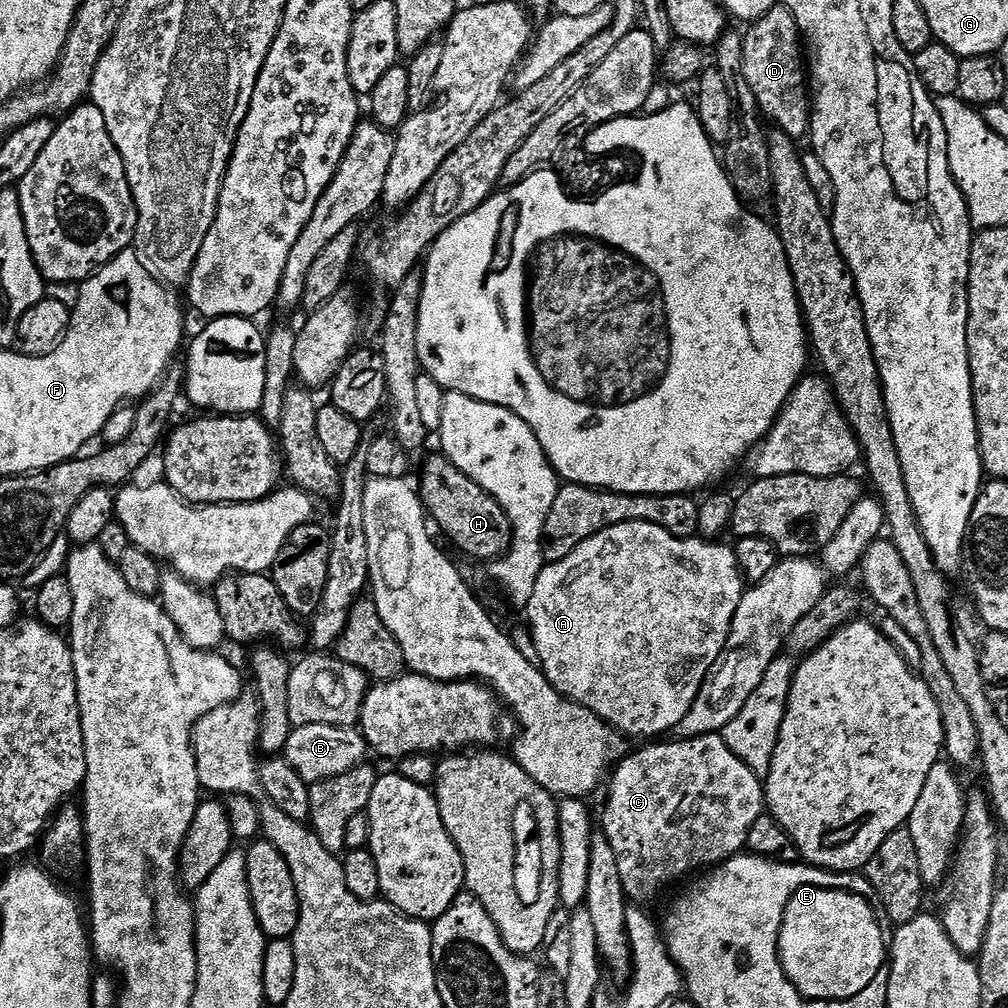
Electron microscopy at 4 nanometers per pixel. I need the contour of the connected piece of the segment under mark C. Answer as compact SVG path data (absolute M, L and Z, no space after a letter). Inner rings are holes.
M711 732L705 736L675 739L669 744L660 744L664 742L649 743L652 744L649 748L644 748L641 752L626 757L621 762L616 777L612 780L612 820L616 823L617 834L620 835L620 844L618 843L618 852L622 857L620 873L622 874L625 893L629 897L640 896L643 892L656 892L659 888L664 888L667 884L672 884L675 880L690 875L691 872L697 871L696 873L699 873L701 870L711 869L713 866L723 864L725 860L731 860L737 854L743 853L748 843L751 827L766 812L766 788L761 777L756 776L754 770L750 770L750 766L746 766L746 762L742 762L742 758L738 758L738 754L734 754L734 750L730 750L730 746L724 741L723 735Z

